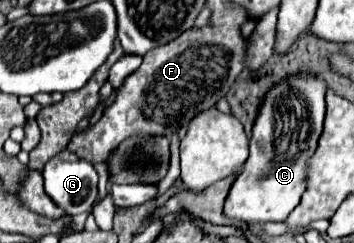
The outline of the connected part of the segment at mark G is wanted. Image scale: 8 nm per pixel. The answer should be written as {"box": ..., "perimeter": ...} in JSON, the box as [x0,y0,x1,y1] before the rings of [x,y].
{"box":[43,151,97,215],"perimeter":[[[61,151],[57,153],[43,169],[43,179],[45,179],[45,193],[59,205],[67,215],[79,215],[79,213],[89,213],[95,199],[97,199],[97,171],[93,165],[71,151]]]}

